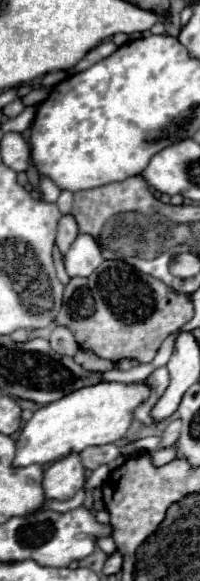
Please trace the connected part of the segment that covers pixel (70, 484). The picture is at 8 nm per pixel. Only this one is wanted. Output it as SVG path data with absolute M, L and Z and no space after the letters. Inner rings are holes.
M66 455L54 461L44 471L44 493L46 499L70 499L84 487L84 465L82 457Z

